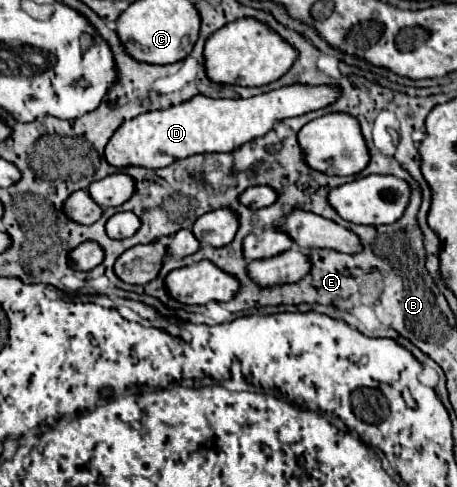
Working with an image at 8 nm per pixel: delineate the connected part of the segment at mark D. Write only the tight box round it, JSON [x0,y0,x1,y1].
[104,83,340,169]

